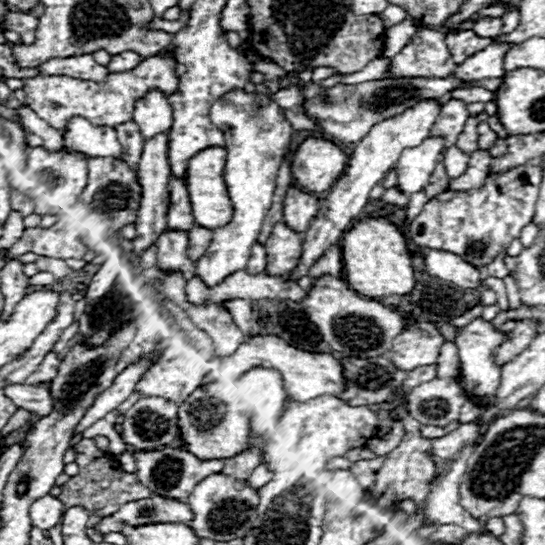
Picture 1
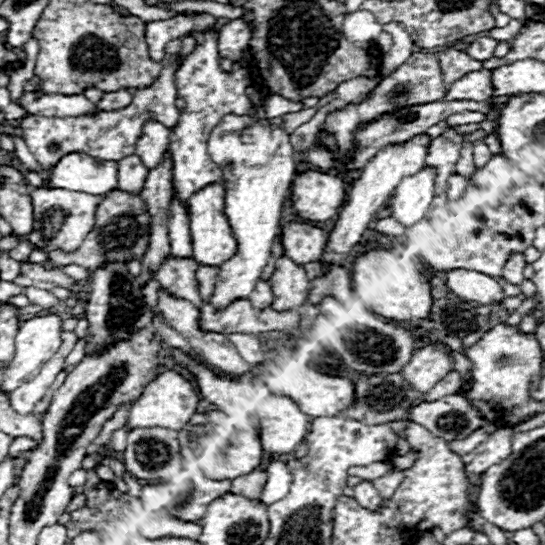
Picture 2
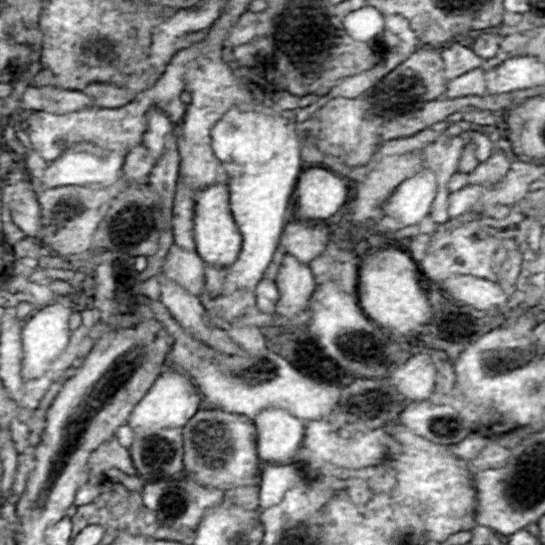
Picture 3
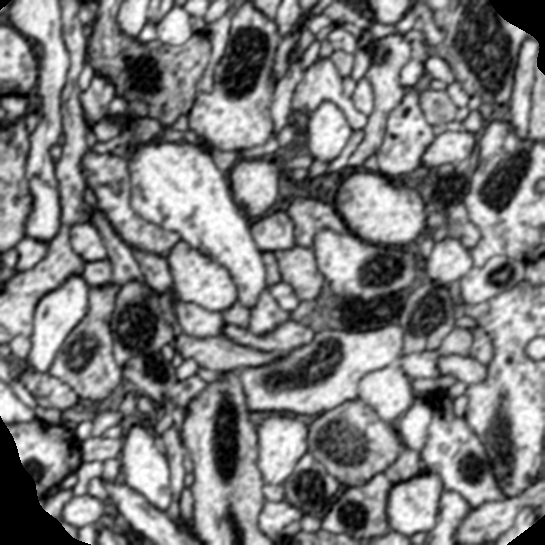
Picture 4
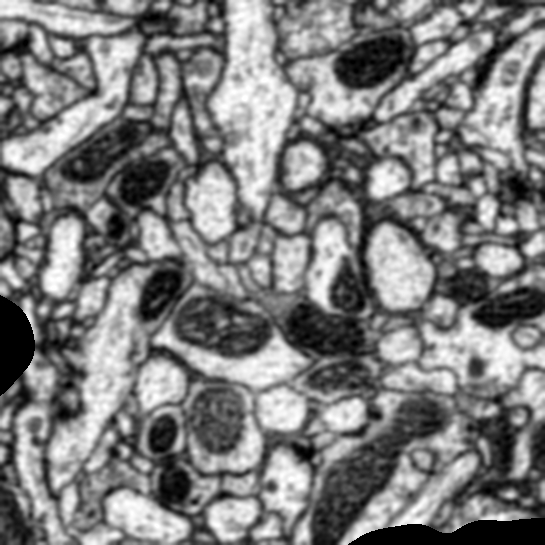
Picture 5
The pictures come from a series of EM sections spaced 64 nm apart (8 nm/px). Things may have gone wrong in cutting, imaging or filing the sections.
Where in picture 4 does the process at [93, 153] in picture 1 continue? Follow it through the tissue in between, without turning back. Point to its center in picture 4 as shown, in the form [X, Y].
[58, 314]

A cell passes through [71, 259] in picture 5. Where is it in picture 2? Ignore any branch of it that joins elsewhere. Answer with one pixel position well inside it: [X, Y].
[39, 339]

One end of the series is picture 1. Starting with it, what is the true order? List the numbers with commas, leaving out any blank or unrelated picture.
1, 2, 3, 4, 5

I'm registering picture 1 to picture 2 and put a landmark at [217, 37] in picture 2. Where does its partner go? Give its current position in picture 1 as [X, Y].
[223, 4]

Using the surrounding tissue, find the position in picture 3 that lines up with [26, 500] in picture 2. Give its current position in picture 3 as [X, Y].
[31, 496]

